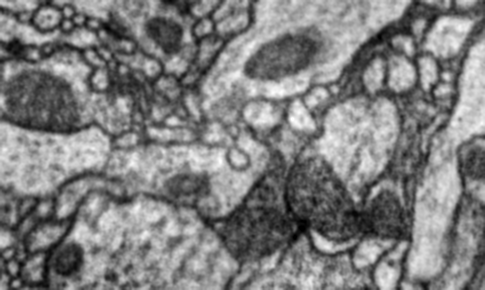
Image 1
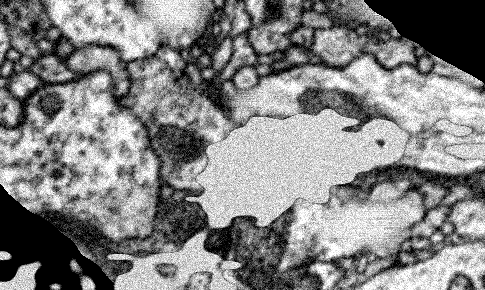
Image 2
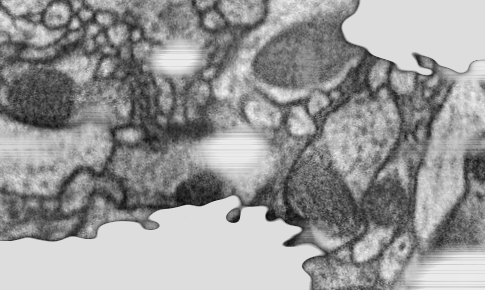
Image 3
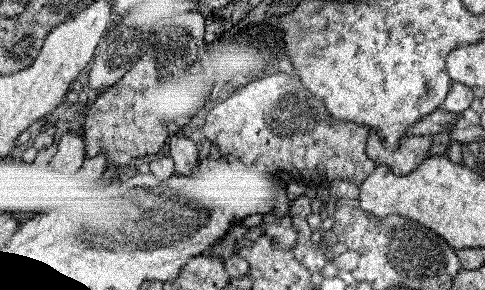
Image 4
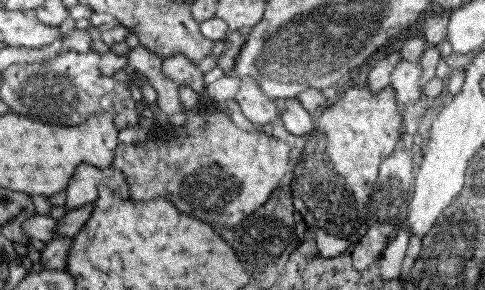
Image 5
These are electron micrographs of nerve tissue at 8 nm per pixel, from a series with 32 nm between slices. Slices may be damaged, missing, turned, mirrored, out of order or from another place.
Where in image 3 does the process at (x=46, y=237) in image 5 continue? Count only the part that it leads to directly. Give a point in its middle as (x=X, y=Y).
(x=27, y=230)

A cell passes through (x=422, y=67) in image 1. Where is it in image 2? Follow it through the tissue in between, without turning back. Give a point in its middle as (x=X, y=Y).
(x=434, y=218)

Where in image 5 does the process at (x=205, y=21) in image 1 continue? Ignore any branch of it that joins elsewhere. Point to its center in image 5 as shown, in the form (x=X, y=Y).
(x=216, y=29)

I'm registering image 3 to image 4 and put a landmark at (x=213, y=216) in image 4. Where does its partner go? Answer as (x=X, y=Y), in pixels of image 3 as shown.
(x=253, y=68)

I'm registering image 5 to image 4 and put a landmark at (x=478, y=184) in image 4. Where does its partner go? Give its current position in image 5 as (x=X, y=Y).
(x=6, y=180)

